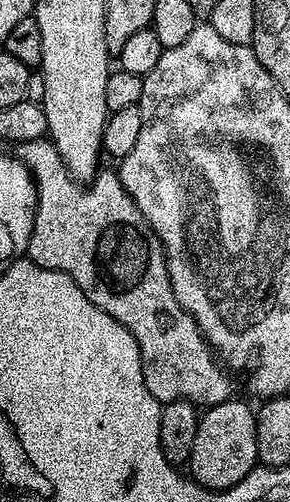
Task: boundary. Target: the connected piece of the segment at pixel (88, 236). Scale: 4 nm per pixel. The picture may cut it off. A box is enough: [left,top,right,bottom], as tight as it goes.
[19,138,234,409]

